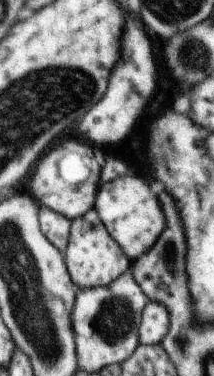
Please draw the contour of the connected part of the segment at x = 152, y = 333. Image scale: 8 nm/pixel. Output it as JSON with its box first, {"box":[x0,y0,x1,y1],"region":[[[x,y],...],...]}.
{"box":[137,301,170,344],"region":[[[152,301],[144,307],[144,313],[140,317],[140,325],[137,327],[137,335],[140,337],[140,344],[159,344],[166,335],[170,327],[170,315],[168,309]]]}

